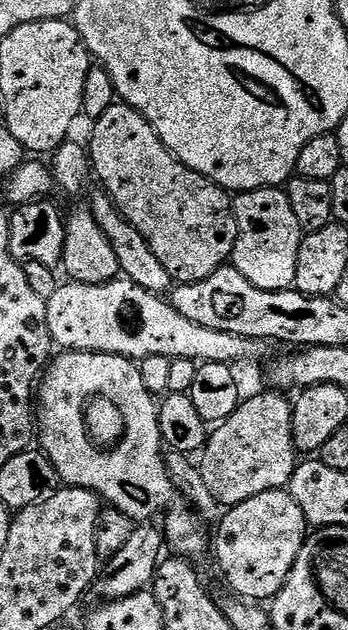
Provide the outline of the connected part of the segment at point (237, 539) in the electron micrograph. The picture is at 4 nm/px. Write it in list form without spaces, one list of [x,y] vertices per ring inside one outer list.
[[[287,489],[267,490],[231,507],[219,522],[216,534],[214,530],[214,554],[216,550],[220,570],[232,585],[231,593],[260,604],[275,598],[286,584],[294,560],[298,560],[298,552],[302,552],[310,533],[306,516],[302,516],[302,508],[298,508],[298,500],[294,500]]]

